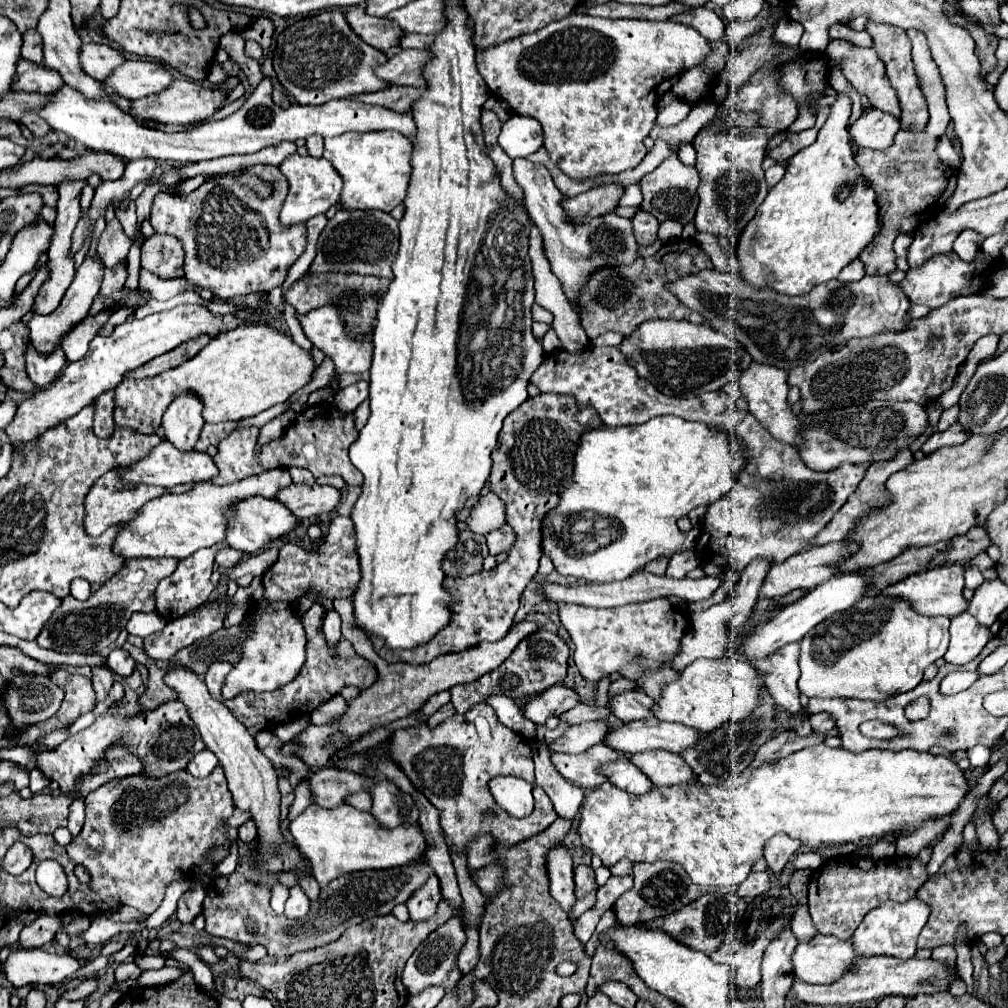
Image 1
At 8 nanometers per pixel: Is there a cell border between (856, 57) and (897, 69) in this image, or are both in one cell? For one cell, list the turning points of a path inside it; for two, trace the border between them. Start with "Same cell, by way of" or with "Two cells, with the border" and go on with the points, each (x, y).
Two cells, with the border (873, 47), (885, 62), (888, 78), (894, 85), (895, 91), (897, 91), (901, 108), (901, 119)

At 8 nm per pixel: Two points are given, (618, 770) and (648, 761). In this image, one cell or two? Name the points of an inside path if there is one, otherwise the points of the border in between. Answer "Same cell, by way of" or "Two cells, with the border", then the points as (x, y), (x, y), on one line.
Two cells, with the border (628, 758), (640, 772), (645, 773), (646, 778), (655, 787)

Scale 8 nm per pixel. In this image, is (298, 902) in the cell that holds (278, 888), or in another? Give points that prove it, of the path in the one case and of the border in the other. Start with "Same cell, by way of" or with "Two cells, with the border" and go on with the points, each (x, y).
Two cells, with the border (284, 913), (286, 902), (290, 897), (290, 890)

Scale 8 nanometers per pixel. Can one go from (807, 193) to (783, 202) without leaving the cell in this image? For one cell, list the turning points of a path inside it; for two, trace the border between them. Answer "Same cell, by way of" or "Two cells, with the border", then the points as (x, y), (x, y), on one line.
Same cell, by way of (794, 196)

